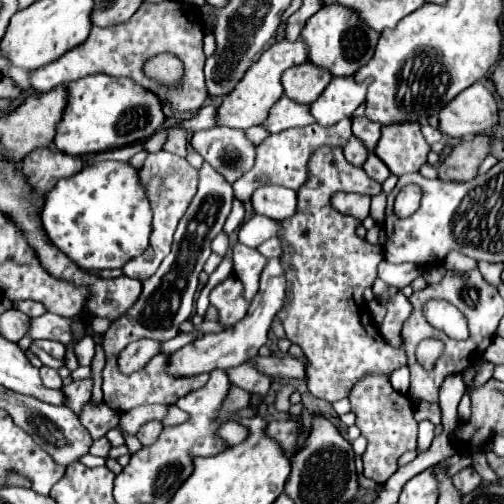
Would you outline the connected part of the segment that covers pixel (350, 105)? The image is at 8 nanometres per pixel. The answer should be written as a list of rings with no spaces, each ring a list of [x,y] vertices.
[[[353,76],[333,78],[323,94],[311,102],[311,116],[319,126],[333,126],[351,114],[363,104],[367,84],[355,84]]]

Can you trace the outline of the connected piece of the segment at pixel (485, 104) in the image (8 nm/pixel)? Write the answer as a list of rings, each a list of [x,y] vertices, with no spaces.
[[[475,82],[463,90],[443,112],[439,112],[439,126],[451,138],[477,134],[493,128],[499,122],[499,106],[493,90],[485,82]]]

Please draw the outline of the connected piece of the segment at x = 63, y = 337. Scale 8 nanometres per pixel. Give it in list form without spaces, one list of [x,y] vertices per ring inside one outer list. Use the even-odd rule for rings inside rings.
[[[43,314],[43,316],[31,318],[29,330],[25,336],[33,340],[51,338],[61,344],[69,344],[71,342],[71,320],[63,316],[55,316],[55,314]]]

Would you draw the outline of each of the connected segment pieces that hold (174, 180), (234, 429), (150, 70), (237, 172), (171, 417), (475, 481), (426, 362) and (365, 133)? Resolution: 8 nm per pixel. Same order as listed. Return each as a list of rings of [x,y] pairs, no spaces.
[[[157,152],[157,154],[149,154],[145,164],[139,170],[139,182],[145,188],[147,200],[153,208],[153,232],[151,232],[151,242],[149,248],[135,260],[129,260],[123,266],[123,274],[135,280],[147,280],[149,276],[155,274],[155,270],[159,268],[159,264],[163,262],[163,256],[167,256],[167,252],[171,250],[171,240],[173,240],[173,232],[177,228],[177,222],[181,220],[183,212],[187,210],[191,198],[197,192],[197,182],[199,182],[199,170],[195,170],[185,158],[169,154],[169,152]]]
[[[227,422],[227,424],[223,424],[223,428],[219,432],[223,434],[223,440],[229,442],[229,446],[235,446],[235,444],[243,442],[249,436],[247,428],[239,422]]]
[[[163,53],[163,56],[157,56],[145,64],[145,72],[153,78],[157,78],[163,85],[174,85],[181,80],[183,76],[183,63],[174,54]]]
[[[227,126],[199,130],[191,138],[191,146],[231,184],[255,162],[255,146],[245,138],[243,130]]]
[[[173,404],[173,406],[167,408],[167,416],[165,416],[163,424],[165,424],[165,426],[177,426],[177,424],[183,424],[187,418],[189,418],[187,412],[179,410],[179,408]]]
[[[465,468],[461,474],[457,474],[457,476],[453,478],[453,486],[455,486],[461,494],[467,494],[467,492],[475,490],[479,484],[481,484],[481,476],[479,476],[473,468]]]
[[[427,338],[427,340],[421,340],[419,342],[419,346],[417,346],[417,362],[419,364],[423,364],[423,368],[425,370],[433,370],[433,366],[435,366],[435,362],[441,358],[441,354],[443,354],[443,348],[445,344],[441,342],[441,340],[437,340],[437,338]]]
[[[365,116],[353,118],[353,134],[365,144],[369,152],[373,152],[381,138],[381,124],[371,124]]]

